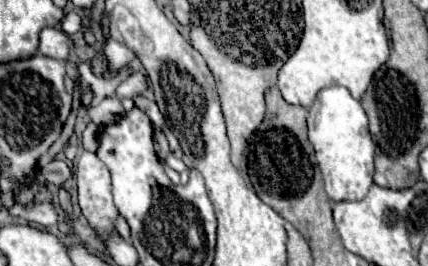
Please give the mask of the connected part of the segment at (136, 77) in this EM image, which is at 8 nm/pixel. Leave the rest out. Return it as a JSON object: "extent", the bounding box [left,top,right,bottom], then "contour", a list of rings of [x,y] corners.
{"extent":[117,72,147,98],"contour":[[[133,72],[123,84],[119,84],[117,88],[117,96],[119,98],[137,98],[139,94],[143,94],[147,90],[147,78],[141,72]]]}

